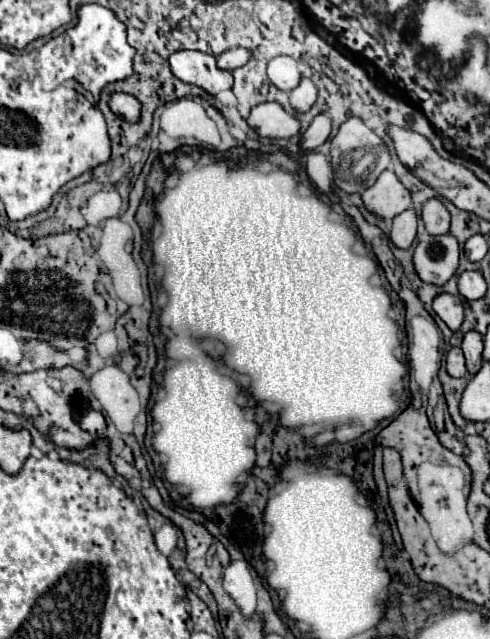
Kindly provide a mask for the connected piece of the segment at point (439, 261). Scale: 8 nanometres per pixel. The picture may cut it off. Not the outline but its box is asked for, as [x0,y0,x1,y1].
[413,234,459,286]

